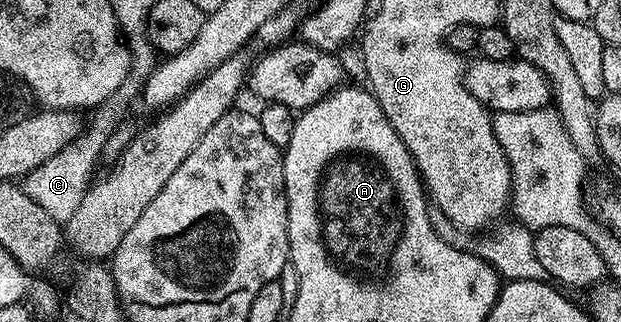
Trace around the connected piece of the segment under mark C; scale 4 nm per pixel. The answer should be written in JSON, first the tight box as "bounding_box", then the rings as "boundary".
{"bounding_box":[22,92,132,224],"boundary":[[[117,92],[103,102],[95,111],[96,119],[91,119],[83,134],[22,178],[24,195],[54,221],[67,224],[70,216],[74,216],[81,199],[84,198],[86,187],[89,185],[88,176],[100,152],[107,144],[108,137],[119,128],[120,114],[126,113],[132,106],[131,96],[124,93]]]}

